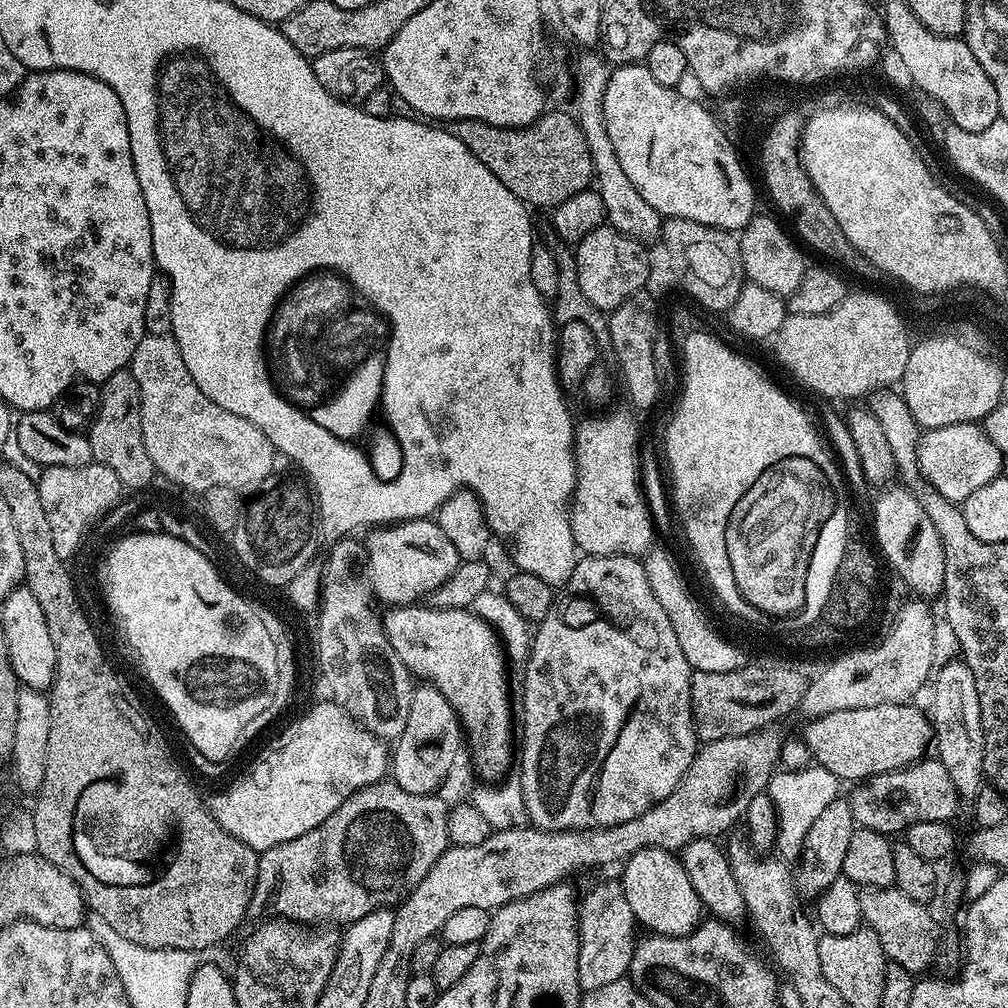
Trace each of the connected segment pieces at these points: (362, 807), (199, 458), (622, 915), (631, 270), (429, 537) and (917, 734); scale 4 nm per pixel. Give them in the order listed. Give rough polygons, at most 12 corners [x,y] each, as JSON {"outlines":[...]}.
{"outlines":[[[388,778],[259,853],[251,907],[347,926],[450,847],[449,801]],[[175,336],[130,371],[160,476],[255,493],[278,453],[190,378]],[[619,879],[580,905],[578,982],[625,979],[638,939]],[[611,224],[575,245],[578,286],[610,314],[648,282],[649,249]],[[435,519],[373,527],[370,592],[423,601],[462,563]],[[915,703],[814,716],[804,744],[841,782],[925,759]]]}

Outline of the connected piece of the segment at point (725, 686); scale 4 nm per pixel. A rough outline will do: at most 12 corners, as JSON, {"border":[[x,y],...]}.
{"border":[[748,665],[693,671],[696,735],[707,742],[776,724],[806,676]]}

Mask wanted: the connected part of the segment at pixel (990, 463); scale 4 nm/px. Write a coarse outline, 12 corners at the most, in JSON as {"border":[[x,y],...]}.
{"border":[[979,423],[929,428],[920,472],[962,502],[1006,460]]}

